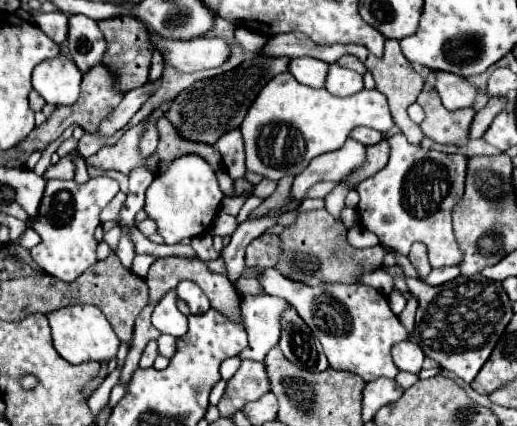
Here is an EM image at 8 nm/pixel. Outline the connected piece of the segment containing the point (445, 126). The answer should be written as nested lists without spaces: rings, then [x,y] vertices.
[[[434,89],[422,91],[418,95],[418,103],[426,111],[426,119],[420,127],[428,139],[452,145],[464,145],[468,141],[468,127],[474,119],[472,107],[460,111],[448,111]]]

